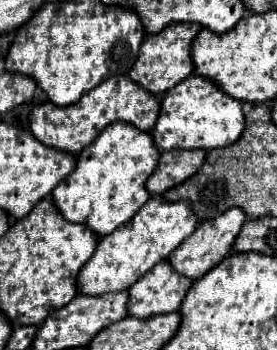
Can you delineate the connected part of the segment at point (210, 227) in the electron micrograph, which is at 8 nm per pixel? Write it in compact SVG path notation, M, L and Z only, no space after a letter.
M231 208L231 210L227 210L225 214L221 214L217 218L201 222L199 228L181 246L177 246L169 254L169 262L173 264L173 268L179 274L183 274L191 280L197 280L197 278L205 276L213 266L217 266L231 252L231 246L233 246L237 234L241 232L241 226L243 226L245 220L247 220L247 214L241 208Z

